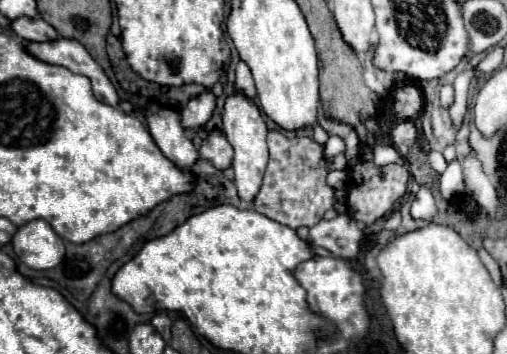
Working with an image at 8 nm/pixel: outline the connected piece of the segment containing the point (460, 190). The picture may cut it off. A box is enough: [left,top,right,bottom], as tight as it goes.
[440,161,464,199]

